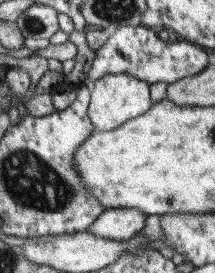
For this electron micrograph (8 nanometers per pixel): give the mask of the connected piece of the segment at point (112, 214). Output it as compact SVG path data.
M139 208L105 209L95 223L87 227L87 233L107 240L129 240L144 227L146 217Z

